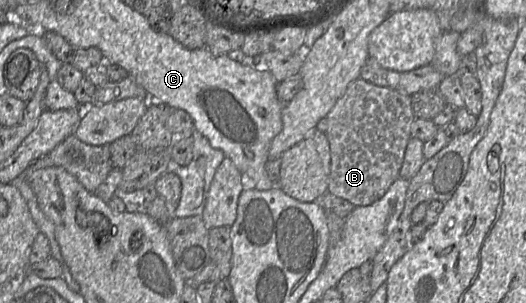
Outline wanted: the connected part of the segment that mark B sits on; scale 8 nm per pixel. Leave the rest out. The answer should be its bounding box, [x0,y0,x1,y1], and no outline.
[325,78,415,206]

